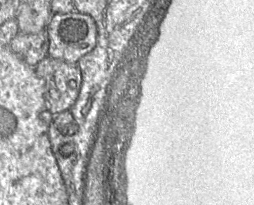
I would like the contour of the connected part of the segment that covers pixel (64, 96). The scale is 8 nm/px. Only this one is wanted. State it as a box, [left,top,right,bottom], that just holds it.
[35,55,82,115]

